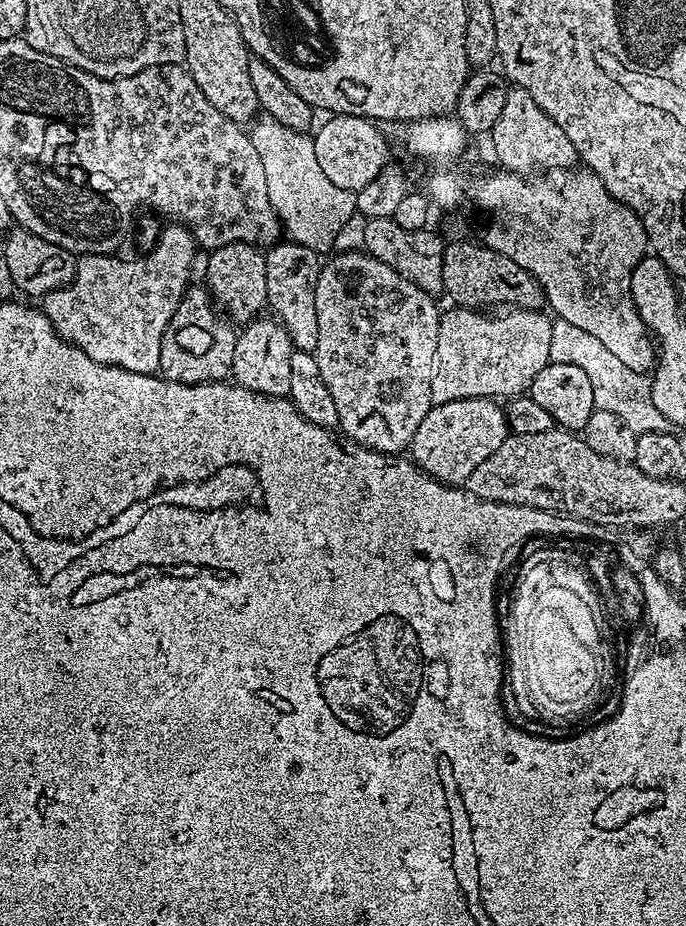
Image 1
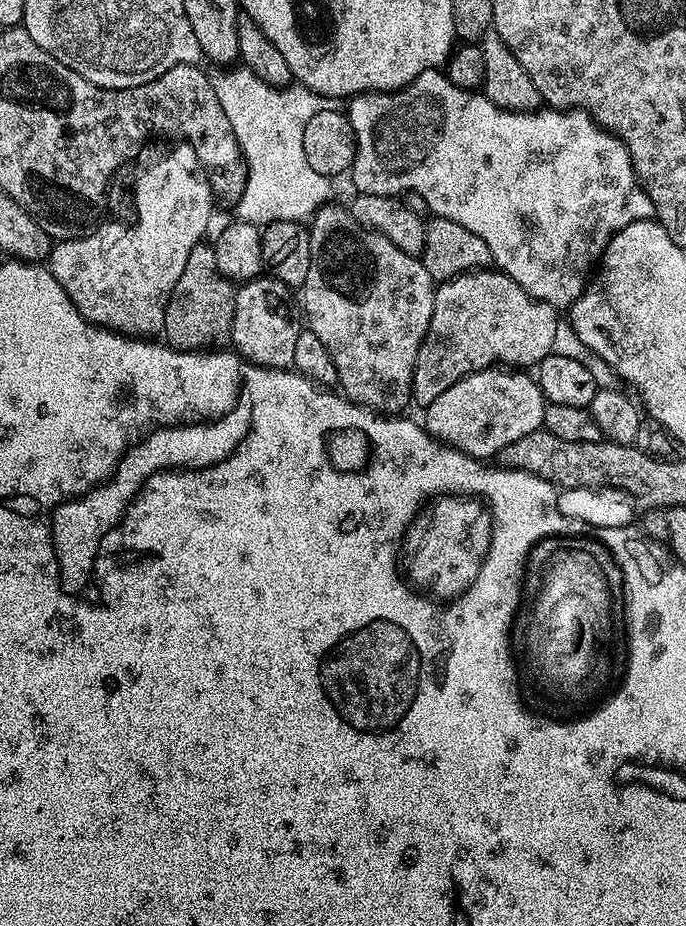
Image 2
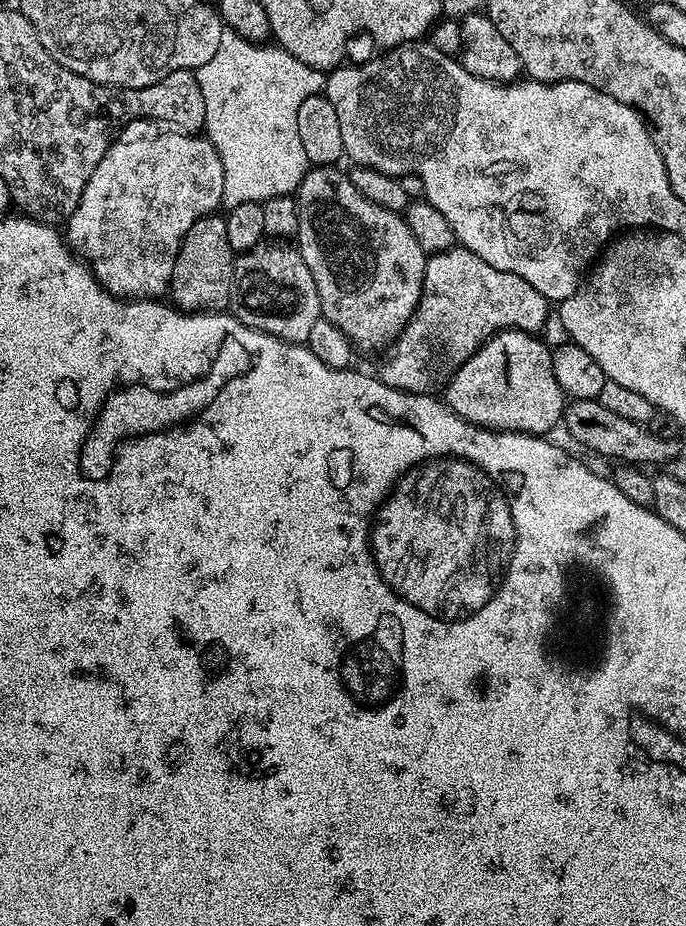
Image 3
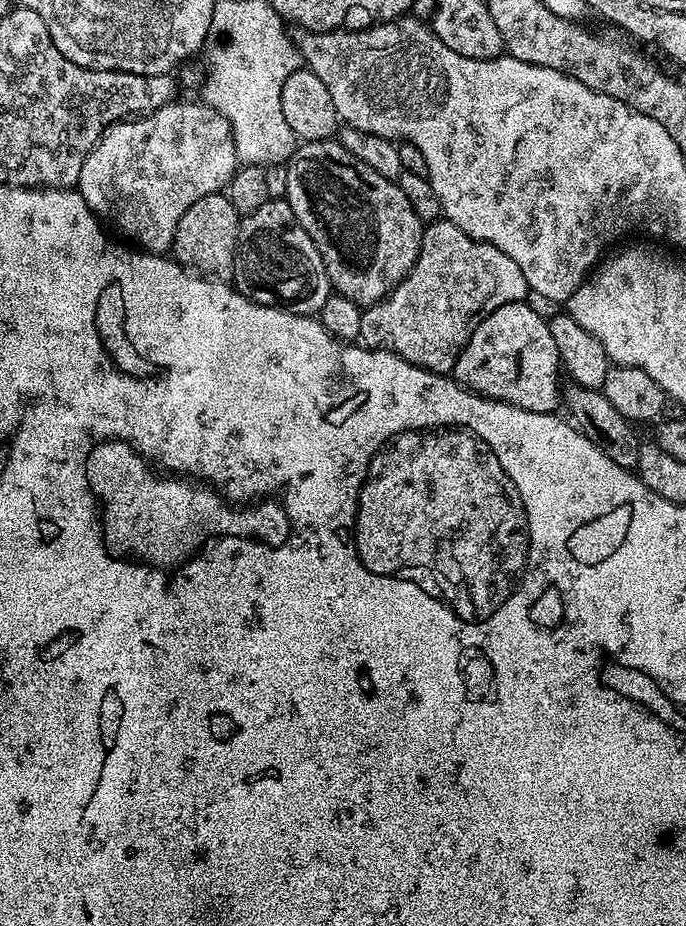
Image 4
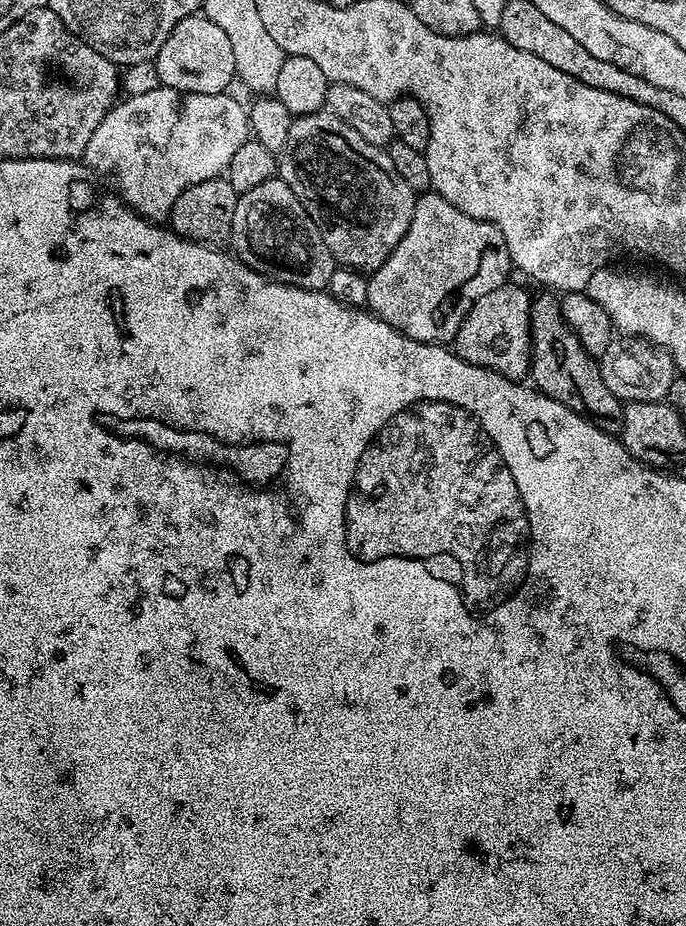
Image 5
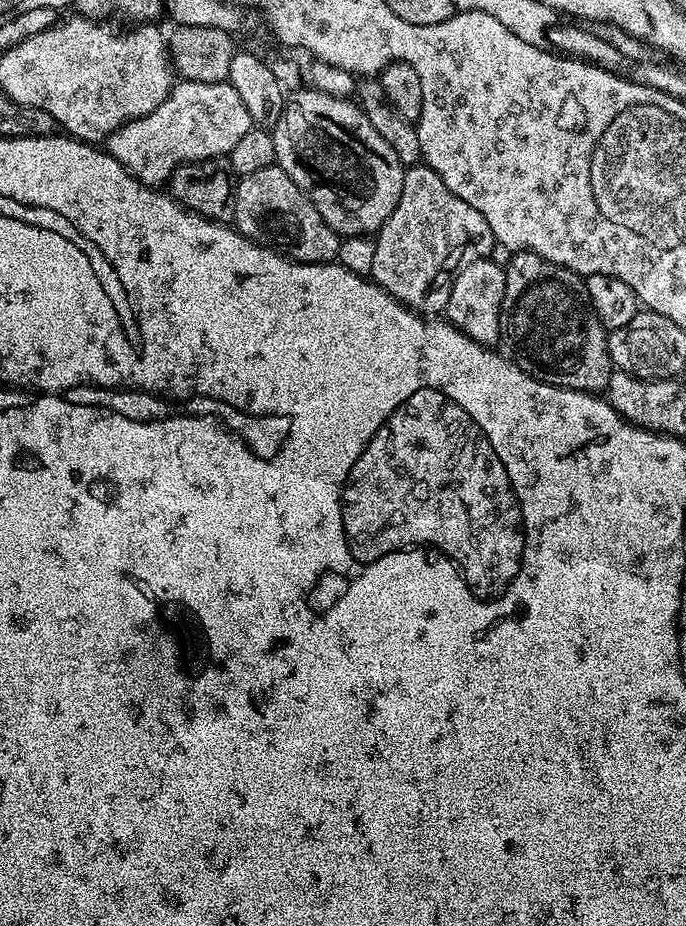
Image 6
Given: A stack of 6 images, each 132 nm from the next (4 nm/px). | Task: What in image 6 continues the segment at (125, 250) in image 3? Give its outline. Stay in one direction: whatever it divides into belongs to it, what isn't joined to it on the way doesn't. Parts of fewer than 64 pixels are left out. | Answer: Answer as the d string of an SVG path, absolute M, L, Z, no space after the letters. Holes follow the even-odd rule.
M181 79L173 83L172 92L158 106L158 110L150 110L150 114L138 116L126 122L118 130L109 134L106 150L114 159L124 165L132 176L137 176L143 184L153 186L167 185L174 170L179 164L189 164L195 160L215 160L227 157L234 150L235 144L246 135L254 123L246 106L239 98L237 90L229 82L200 82Z

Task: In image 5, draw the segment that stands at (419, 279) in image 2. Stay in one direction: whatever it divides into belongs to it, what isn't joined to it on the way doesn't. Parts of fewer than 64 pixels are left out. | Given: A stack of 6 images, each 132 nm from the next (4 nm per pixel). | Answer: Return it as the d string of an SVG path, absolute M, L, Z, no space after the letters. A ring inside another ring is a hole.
M321 110L293 119L286 146L278 156L278 176L294 190L306 214L310 214L314 226L318 226L322 242L326 242L337 265L357 270L376 269L410 226L414 193L402 174L394 170L394 162L390 162L387 151L370 146L366 138L359 137L358 130L346 126L342 118L330 111Z

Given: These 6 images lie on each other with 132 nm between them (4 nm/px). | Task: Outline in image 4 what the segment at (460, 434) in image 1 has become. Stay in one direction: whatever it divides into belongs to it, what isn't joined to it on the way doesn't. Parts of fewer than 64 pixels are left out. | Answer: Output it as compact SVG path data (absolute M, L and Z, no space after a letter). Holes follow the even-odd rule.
M527 302L507 304L494 310L477 324L460 352L451 375L456 383L522 410L555 413L562 404L562 369L558 346L550 334L548 321L538 318Z

